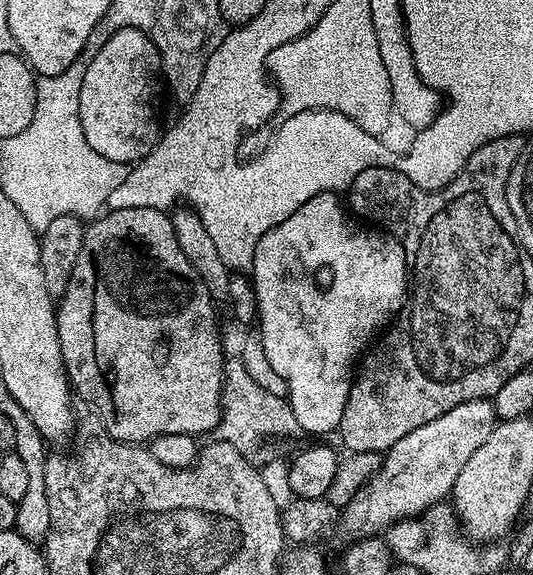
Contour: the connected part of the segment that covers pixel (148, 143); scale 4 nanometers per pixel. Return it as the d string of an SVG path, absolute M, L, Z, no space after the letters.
M122 28L111 34L110 39L91 61L87 62L80 89L80 123L84 137L102 158L110 162L137 163L157 145L160 128L154 117L154 87L161 72L161 61L153 38L145 31L136 28Z

